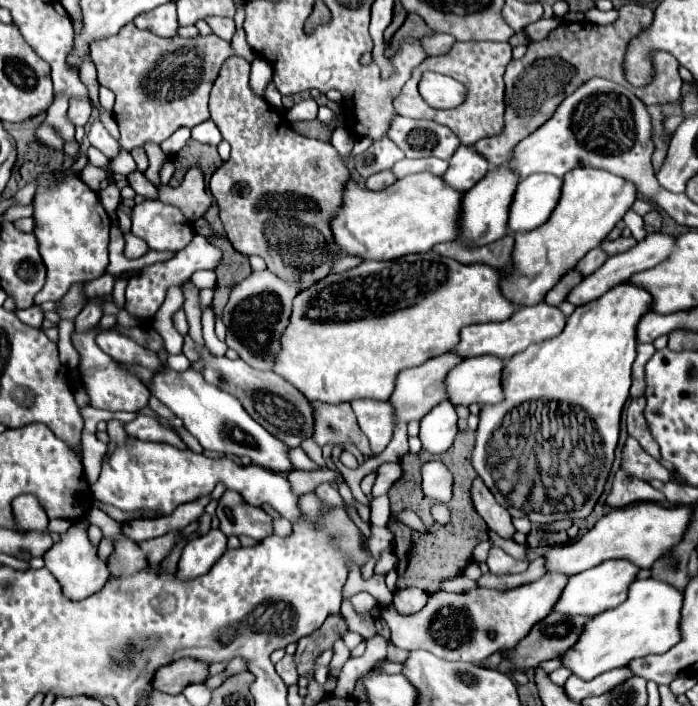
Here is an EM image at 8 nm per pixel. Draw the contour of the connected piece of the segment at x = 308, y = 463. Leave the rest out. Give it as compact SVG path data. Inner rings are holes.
M301 447L288 448L288 457L298 470L316 470L320 467L309 459Z

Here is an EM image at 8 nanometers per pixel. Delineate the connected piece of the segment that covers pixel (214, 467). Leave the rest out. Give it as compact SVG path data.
M120 421L107 423L106 431L110 435L108 453L102 461L100 479L94 485L90 485L90 491L98 501L112 503L114 507L130 513L154 511L160 517L166 517L178 505L210 495L212 489L222 481L226 489L238 492L250 505L261 507L268 503L290 521L296 521L298 517L298 497L290 491L288 479L280 477L280 473L272 473L258 465L244 467L232 461L230 457L206 457L190 449L178 449L170 443L140 441L136 437L126 435L124 425Z

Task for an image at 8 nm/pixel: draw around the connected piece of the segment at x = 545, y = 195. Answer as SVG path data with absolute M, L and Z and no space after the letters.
M530 175L516 187L514 201L510 205L508 229L512 233L530 231L546 223L560 199L562 179L552 175Z

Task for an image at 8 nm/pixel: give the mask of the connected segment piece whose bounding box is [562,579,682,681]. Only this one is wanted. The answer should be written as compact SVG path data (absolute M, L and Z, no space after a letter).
M656 579L634 581L622 605L604 611L586 623L586 629L582 631L576 645L572 645L562 655L562 667L570 669L576 677L584 681L590 681L604 671L626 667L628 661L636 657L658 655L668 651L672 645L680 641L680 607L682 593L672 589L670 585L664 585Z

